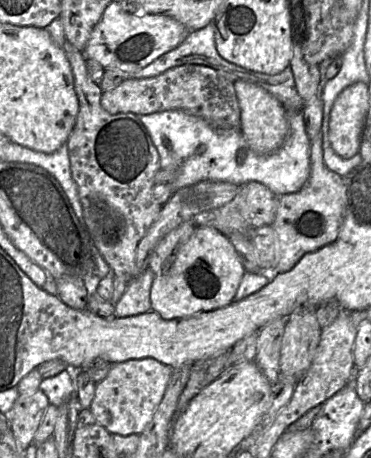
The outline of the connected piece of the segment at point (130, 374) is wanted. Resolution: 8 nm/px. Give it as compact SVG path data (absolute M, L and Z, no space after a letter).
M154 358L112 363L106 378L97 383L90 410L112 434L140 434L161 403L173 373L173 368Z

